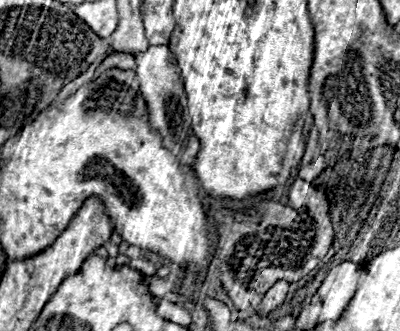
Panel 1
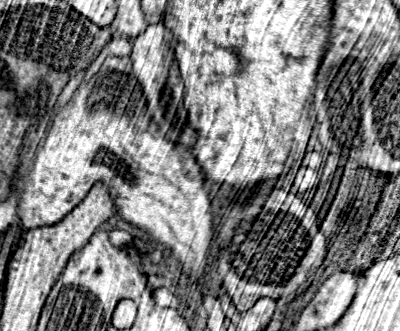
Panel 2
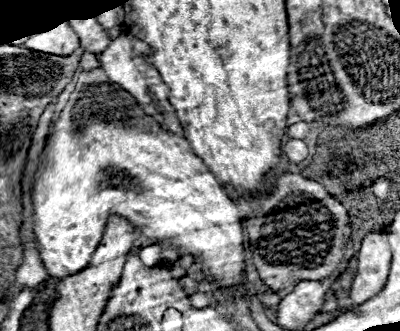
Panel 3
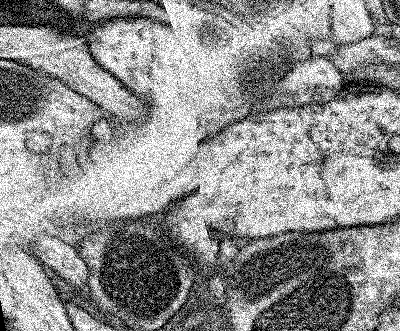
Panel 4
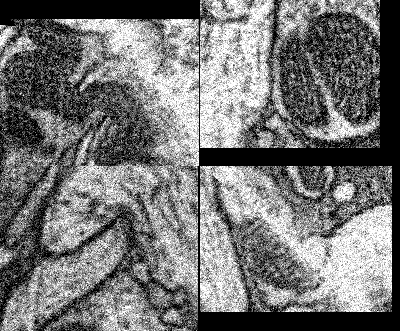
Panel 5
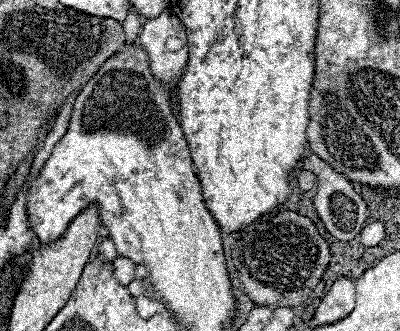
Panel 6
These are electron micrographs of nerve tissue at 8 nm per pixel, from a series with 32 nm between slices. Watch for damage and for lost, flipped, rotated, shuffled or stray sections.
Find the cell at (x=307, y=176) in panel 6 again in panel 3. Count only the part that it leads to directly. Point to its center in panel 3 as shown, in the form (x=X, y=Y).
(x=296, y=150)

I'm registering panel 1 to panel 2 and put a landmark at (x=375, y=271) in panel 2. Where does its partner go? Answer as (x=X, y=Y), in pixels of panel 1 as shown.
(x=378, y=261)

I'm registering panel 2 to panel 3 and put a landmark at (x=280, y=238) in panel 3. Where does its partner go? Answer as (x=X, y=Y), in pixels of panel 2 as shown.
(x=252, y=249)

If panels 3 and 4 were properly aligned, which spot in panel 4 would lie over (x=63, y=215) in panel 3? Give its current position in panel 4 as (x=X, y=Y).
(x=163, y=52)

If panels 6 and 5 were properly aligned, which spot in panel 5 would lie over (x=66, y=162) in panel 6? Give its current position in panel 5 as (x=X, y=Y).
(x=85, y=183)

